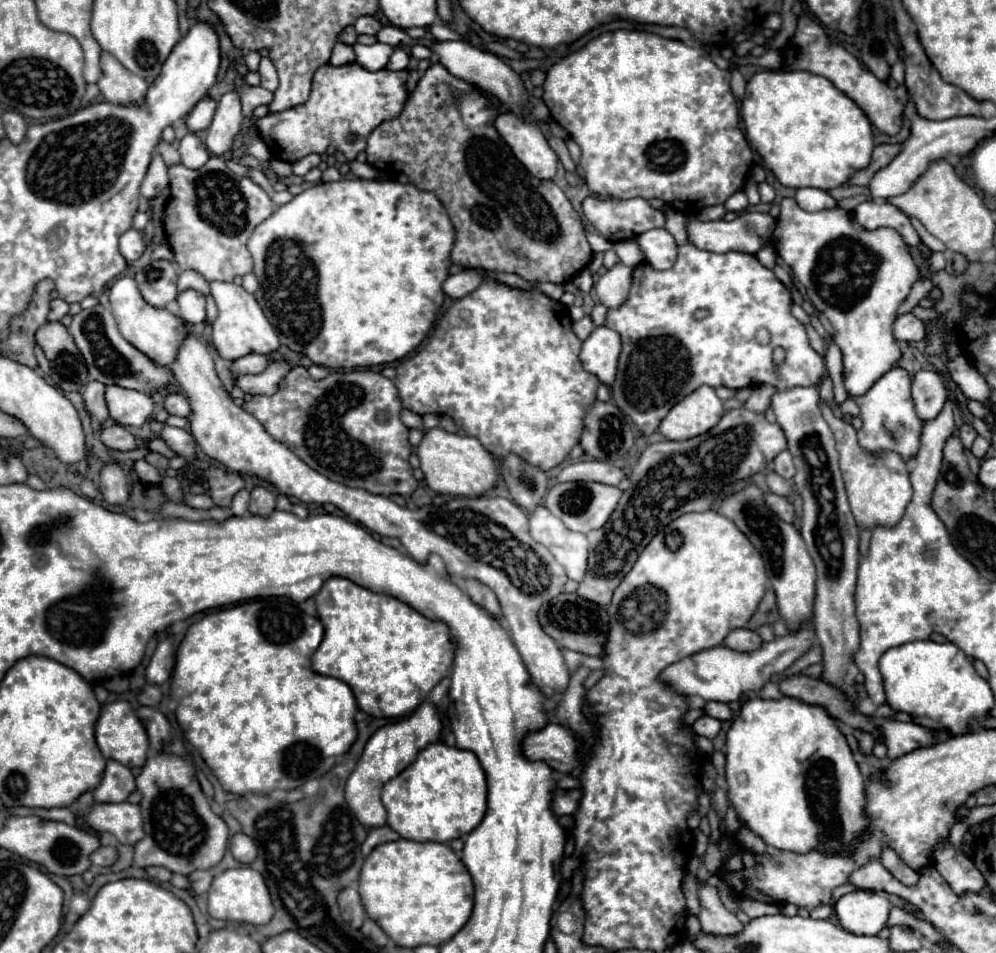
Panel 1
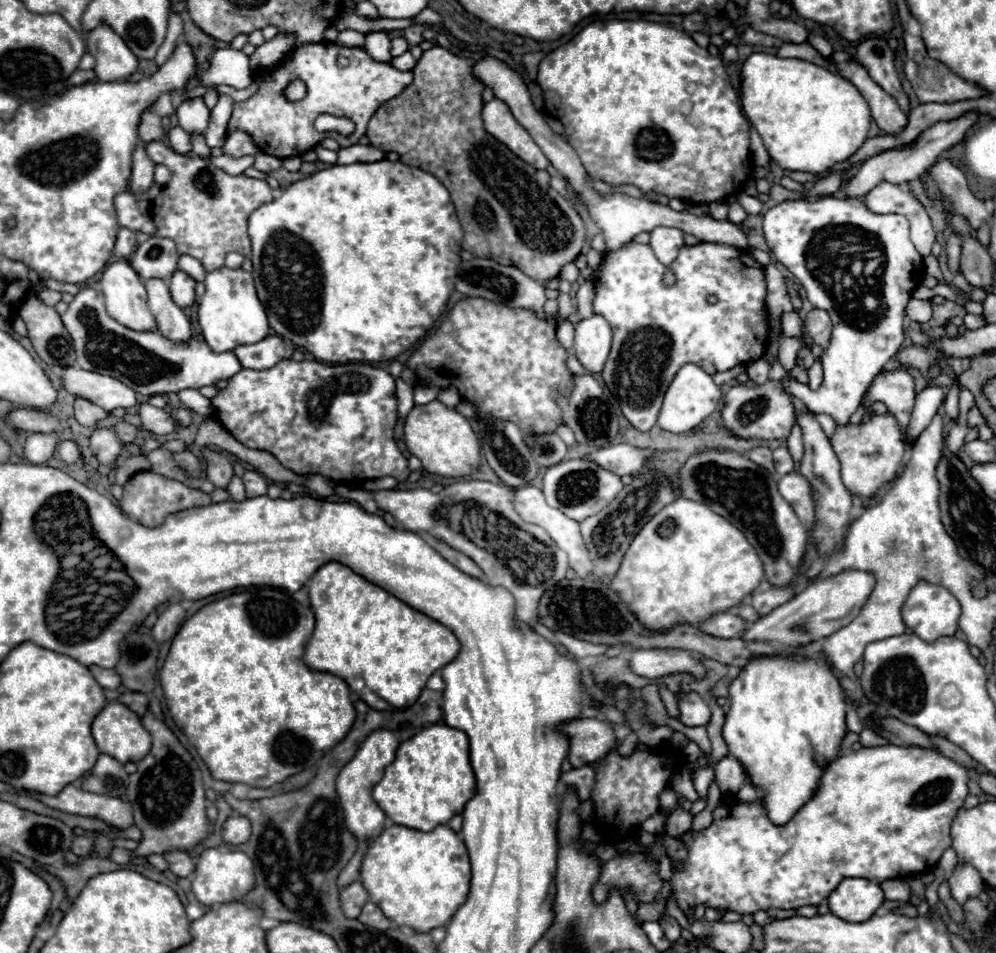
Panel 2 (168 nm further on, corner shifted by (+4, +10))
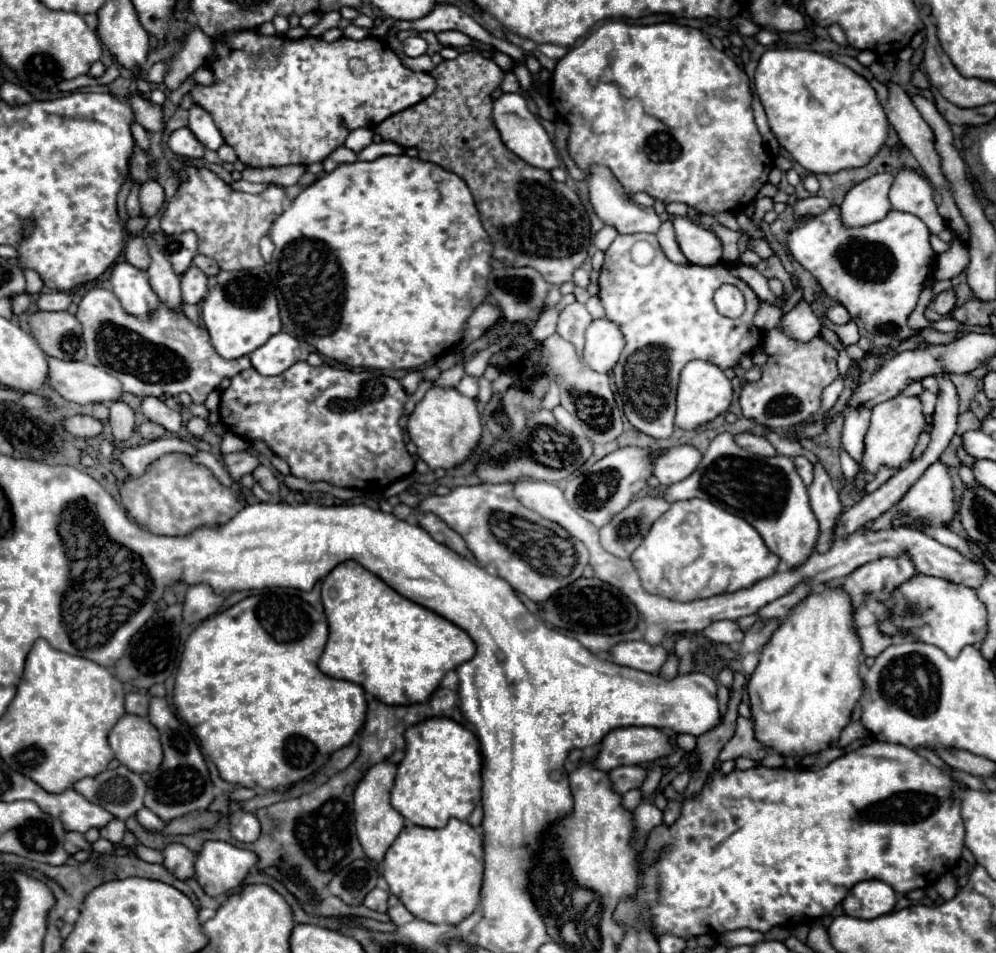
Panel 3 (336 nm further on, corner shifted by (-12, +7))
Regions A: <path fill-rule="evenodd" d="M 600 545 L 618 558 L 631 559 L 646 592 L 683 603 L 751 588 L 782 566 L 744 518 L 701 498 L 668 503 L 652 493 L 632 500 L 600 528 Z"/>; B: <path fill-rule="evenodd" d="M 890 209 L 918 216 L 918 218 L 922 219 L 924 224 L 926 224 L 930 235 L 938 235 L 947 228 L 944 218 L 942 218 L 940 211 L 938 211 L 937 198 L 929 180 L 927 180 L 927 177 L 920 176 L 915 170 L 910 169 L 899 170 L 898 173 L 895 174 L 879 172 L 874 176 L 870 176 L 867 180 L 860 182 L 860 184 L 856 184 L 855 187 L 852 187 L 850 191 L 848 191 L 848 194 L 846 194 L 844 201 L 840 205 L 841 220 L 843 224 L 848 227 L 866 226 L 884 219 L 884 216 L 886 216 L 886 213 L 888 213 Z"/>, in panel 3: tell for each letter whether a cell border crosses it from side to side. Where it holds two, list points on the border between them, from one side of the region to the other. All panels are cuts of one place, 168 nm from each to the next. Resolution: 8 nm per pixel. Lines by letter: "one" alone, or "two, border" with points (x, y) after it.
A: two, border (671, 503), (648, 529), (631, 553), (631, 558)
B: two, border (894, 174), (888, 190), (888, 201), (891, 208)

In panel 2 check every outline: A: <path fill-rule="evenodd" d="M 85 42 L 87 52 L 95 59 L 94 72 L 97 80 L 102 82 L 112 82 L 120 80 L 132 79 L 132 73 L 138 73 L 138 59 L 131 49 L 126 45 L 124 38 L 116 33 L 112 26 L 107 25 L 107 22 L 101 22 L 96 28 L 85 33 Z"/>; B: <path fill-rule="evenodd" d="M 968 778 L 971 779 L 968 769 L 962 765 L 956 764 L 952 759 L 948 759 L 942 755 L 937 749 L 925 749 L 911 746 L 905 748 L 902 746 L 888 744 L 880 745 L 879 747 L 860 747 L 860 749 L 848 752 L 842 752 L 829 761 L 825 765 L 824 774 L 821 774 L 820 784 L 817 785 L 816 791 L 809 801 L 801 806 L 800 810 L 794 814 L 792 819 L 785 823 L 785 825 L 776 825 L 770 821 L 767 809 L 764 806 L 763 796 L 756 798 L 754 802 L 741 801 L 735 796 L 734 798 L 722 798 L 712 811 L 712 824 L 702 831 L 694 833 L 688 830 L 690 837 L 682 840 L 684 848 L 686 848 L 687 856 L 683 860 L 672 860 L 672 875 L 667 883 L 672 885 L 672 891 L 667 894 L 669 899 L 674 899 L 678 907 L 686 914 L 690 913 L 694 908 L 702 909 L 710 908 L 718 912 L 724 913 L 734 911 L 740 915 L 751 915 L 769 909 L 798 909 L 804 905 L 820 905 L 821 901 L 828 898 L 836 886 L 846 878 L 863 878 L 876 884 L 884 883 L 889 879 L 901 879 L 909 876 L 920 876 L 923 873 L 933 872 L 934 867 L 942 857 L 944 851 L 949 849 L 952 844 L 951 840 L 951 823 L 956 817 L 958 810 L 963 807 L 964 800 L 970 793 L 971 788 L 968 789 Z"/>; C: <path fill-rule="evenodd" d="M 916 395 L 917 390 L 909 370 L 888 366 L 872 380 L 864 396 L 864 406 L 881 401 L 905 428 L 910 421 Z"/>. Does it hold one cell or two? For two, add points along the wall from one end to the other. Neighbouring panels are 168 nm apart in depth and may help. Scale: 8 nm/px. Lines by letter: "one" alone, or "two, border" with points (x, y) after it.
A: one
B: one
C: one

